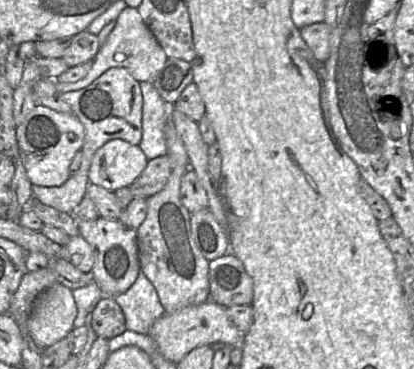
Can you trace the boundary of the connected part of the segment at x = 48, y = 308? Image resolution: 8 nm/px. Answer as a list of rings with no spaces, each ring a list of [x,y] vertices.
[[[61,283],[40,293],[33,302],[28,329],[35,344],[45,349],[67,337],[74,328],[77,308],[72,290]]]

